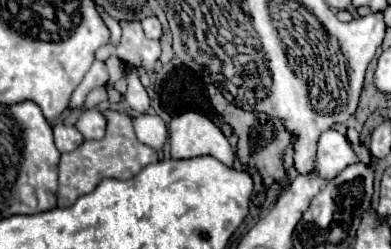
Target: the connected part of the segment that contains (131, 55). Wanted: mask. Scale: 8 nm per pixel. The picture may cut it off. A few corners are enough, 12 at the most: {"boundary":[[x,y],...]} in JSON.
{"boundary":[[120,21],[122,39],[96,51],[98,61],[118,57],[126,67],[156,71],[160,41],[140,21]]}

